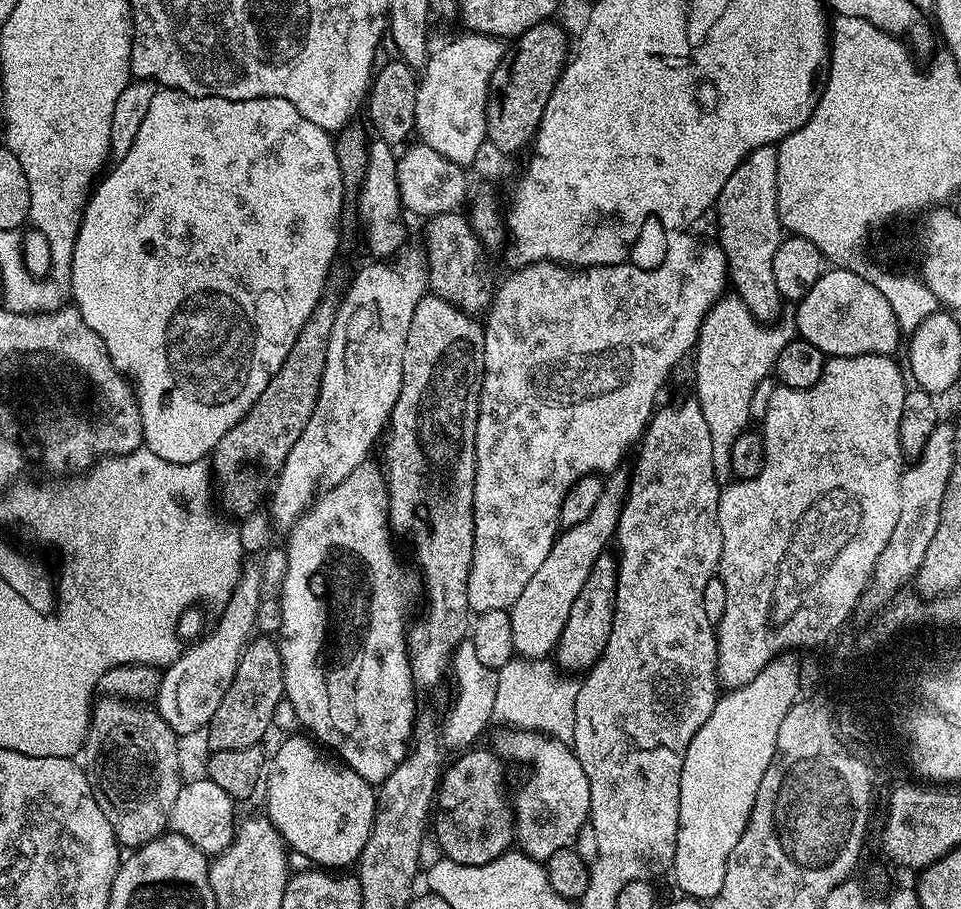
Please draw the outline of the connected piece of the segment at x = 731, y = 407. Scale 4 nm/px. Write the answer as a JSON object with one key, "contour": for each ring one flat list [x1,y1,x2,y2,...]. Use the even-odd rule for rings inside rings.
{"contour":[[725,294,706,314,700,327,700,337,696,340,694,399,699,402,702,418,706,422,712,443,712,467,716,469,716,479,720,482,732,476,730,450,749,427,756,387,775,369,778,354,790,339,789,333,764,332,763,326,736,294]]}

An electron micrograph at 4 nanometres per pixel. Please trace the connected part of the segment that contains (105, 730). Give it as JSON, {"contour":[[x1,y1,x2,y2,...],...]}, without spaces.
{"contour":[[109,694,100,699,93,703,92,715,88,718,88,733,82,749,82,767,90,782,94,802,98,802,102,814,106,814,110,830,114,830,116,843,125,849,135,850,150,843,168,828,170,806,174,806,174,798,178,798,182,783,180,756,176,753,178,736,163,721,155,707,147,703,121,700,119,696]]}

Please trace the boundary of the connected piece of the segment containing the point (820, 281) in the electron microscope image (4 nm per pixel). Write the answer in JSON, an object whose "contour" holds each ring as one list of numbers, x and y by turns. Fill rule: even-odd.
{"contour":[[836,266,825,271,823,275,817,278,817,281,804,293,796,308,796,328,799,339,810,342,818,346,818,350,824,352,825,357,848,357,860,356,868,353,883,353,884,348,884,312,886,316,886,305,884,296,872,284,871,279,859,276,858,273,852,272,851,267]]}

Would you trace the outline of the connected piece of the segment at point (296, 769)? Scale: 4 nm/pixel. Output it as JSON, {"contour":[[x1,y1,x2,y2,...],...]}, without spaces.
{"contour":[[299,734,289,735,284,738,284,741,280,744,280,749,276,752,276,757,271,757,270,767,266,772,266,788,268,784,268,809,266,809,266,815,270,823,276,827,279,839,283,841,285,845,291,850,301,851,302,854,306,854,310,860,312,860,313,865,319,866,324,870,344,870,347,864,352,863,352,865,359,861,362,850,366,846,366,838,370,834,372,829,372,819,376,816,376,802,378,799,378,792,373,785,369,784,367,780,363,780,354,769,348,767,347,764,343,762,337,762,335,759,327,760,318,749,315,748,317,745,313,743,311,739,307,740,304,736,298,736]]}

